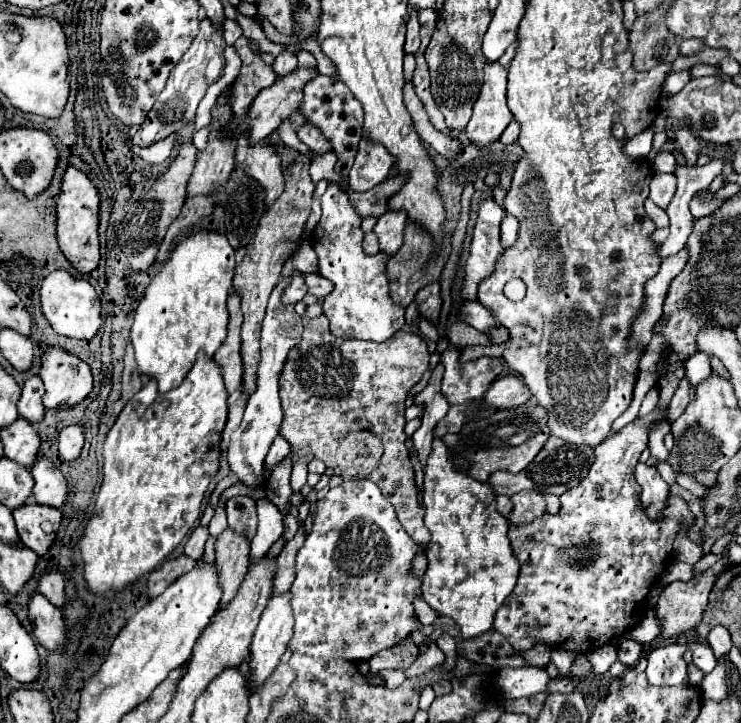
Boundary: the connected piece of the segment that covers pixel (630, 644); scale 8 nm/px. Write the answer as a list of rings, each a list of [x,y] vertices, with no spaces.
[[[631,639],[621,641],[617,647],[617,659],[625,665],[635,665],[639,661],[641,653],[643,653],[643,645],[639,645],[637,641],[631,641]]]

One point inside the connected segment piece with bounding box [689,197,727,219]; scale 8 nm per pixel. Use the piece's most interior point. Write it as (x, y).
(698, 208)

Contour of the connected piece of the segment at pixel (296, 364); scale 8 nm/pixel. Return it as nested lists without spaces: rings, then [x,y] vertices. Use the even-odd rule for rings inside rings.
[[[315,317],[309,319],[303,331],[303,339],[297,347],[291,349],[287,363],[283,367],[281,379],[279,379],[279,395],[283,405],[283,423],[281,423],[281,435],[291,443],[293,451],[293,463],[299,461],[303,455],[313,453],[317,459],[321,459],[327,467],[335,467],[335,449],[339,441],[349,431],[357,429],[369,429],[375,435],[383,437],[383,465],[375,469],[375,477],[371,477],[373,483],[379,485],[381,493],[389,499],[389,503],[395,507],[395,513],[405,527],[405,531],[421,545],[427,545],[431,541],[431,533],[423,523],[425,507],[419,501],[419,491],[415,485],[415,471],[409,461],[409,451],[405,445],[405,397],[411,391],[413,385],[417,385],[425,371],[429,367],[429,351],[421,335],[399,331],[389,341],[373,343],[373,341],[359,341],[359,339],[339,339],[331,335],[327,317]]]

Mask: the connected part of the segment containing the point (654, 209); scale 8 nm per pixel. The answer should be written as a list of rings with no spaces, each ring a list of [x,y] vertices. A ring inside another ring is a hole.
[[[647,199],[644,203],[647,215],[654,221],[657,228],[669,225],[669,217],[665,210],[659,208],[651,199]]]

